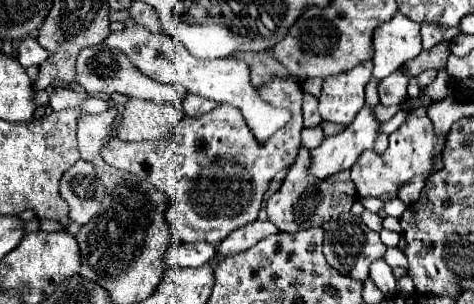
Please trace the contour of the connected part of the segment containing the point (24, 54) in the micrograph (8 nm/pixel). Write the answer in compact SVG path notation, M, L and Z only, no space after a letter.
M29 37L29 39L23 39L19 43L19 49L17 49L17 61L23 65L23 67L31 67L31 65L41 65L45 59L49 57L49 51L43 49L37 39Z

